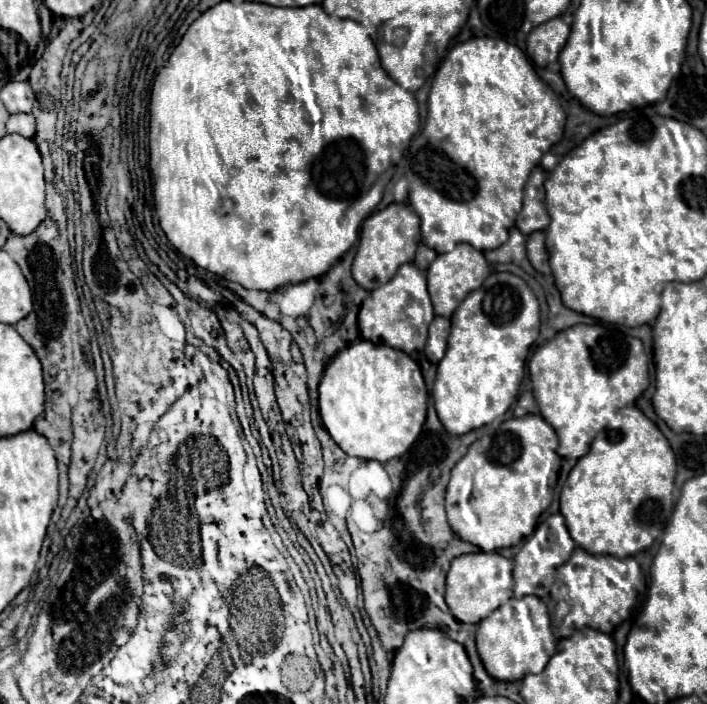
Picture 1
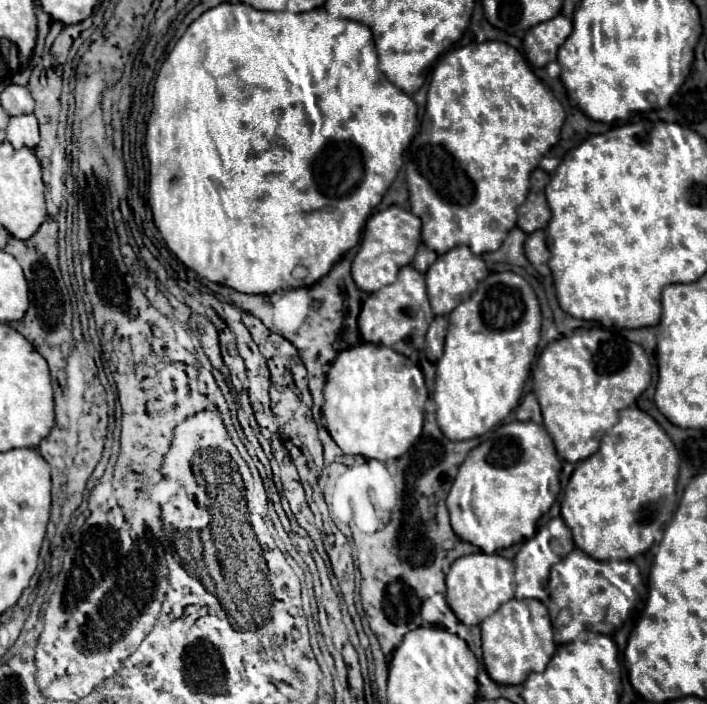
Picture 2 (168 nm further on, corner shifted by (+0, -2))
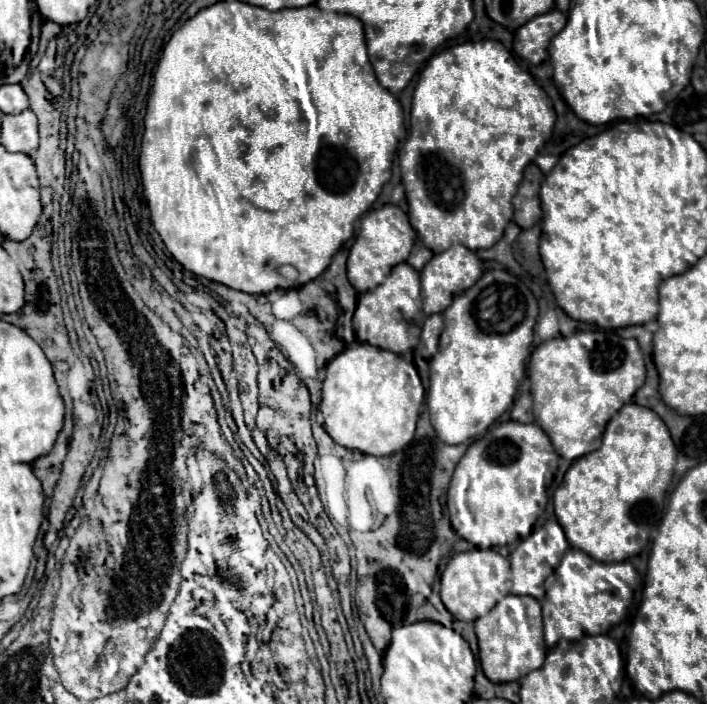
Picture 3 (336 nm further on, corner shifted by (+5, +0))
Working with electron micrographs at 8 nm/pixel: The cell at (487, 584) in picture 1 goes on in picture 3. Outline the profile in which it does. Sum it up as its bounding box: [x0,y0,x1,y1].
[440,548,510,622]

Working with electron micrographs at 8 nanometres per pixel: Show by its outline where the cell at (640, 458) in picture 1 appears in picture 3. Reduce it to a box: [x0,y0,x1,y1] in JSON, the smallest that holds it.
[554,402,676,562]

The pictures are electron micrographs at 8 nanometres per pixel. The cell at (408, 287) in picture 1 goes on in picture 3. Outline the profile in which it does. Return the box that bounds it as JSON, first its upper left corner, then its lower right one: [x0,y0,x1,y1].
[354,262,422,354]

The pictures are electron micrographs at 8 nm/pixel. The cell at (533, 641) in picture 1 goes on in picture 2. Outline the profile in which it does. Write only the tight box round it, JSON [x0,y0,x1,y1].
[480,599,557,684]

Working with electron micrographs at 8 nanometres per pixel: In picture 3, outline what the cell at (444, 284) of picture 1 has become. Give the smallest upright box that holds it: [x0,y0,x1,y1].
[420,244,482,314]

